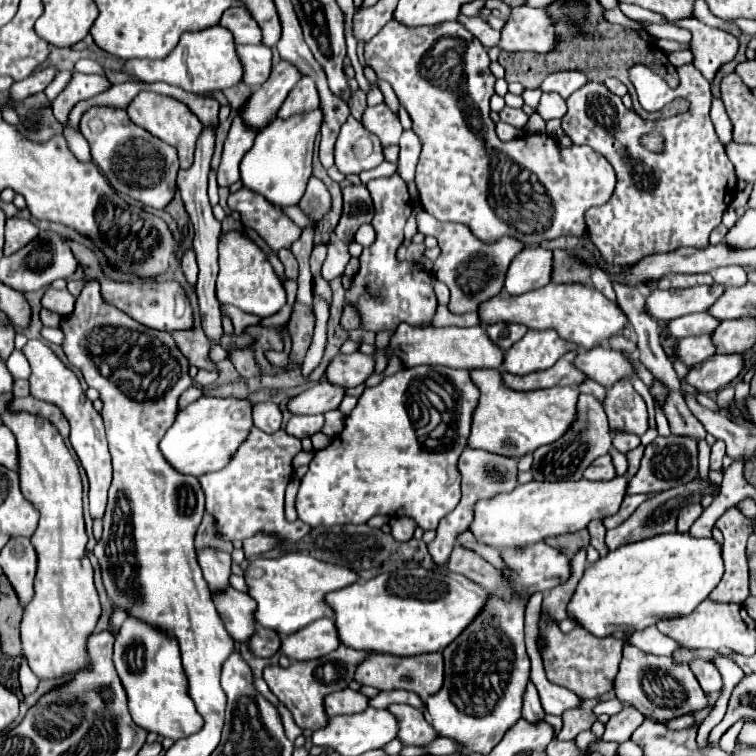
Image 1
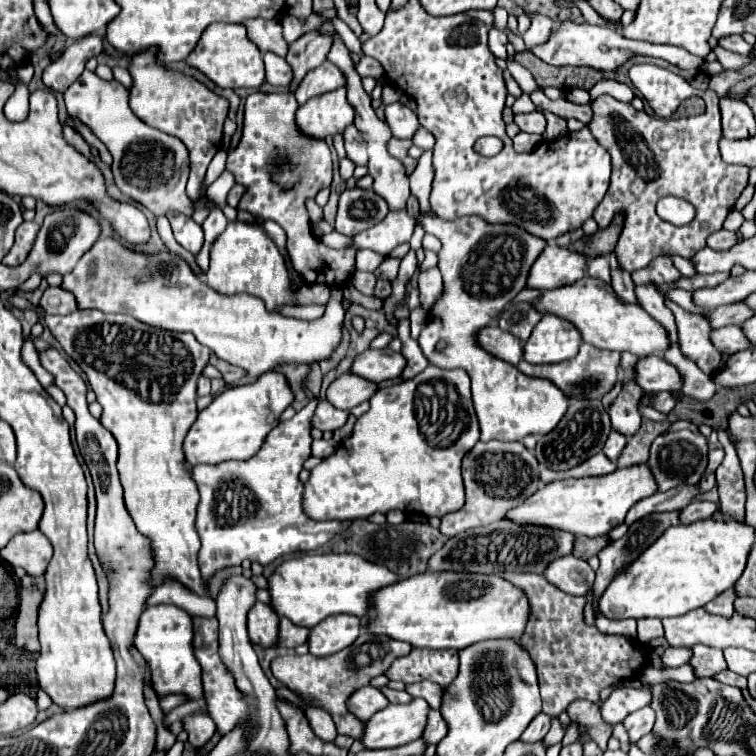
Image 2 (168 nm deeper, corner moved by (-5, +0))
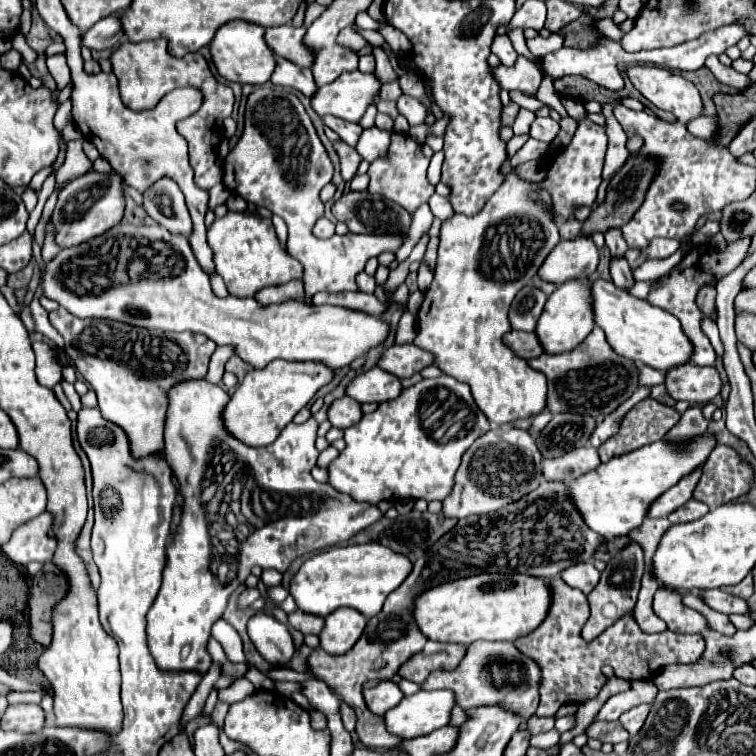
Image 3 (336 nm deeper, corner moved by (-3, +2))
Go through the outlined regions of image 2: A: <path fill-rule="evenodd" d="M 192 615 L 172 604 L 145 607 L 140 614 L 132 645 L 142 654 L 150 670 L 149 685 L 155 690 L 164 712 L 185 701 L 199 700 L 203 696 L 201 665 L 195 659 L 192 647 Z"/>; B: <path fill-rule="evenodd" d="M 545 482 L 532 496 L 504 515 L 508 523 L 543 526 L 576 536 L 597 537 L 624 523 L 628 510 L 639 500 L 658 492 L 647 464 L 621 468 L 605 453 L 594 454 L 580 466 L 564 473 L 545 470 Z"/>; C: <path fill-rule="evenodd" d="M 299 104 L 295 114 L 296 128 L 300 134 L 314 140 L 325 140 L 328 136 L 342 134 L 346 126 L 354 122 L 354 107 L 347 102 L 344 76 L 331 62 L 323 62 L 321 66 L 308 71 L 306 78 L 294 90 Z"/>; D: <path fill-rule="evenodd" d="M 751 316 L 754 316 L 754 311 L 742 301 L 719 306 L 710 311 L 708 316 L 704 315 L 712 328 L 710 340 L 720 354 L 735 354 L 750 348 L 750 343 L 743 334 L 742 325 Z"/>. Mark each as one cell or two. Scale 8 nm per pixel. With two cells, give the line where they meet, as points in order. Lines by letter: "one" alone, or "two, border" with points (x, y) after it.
A: two, border (159, 699), (170, 693), (177, 693), (181, 694), (185, 700)
B: two, border (617, 466), (614, 470), (604, 475), (567, 476), (549, 482)
C: two, border (343, 87), (339, 86), (326, 93), (320, 93), (299, 106)
D: two, border (741, 325), (724, 325), (712, 329)

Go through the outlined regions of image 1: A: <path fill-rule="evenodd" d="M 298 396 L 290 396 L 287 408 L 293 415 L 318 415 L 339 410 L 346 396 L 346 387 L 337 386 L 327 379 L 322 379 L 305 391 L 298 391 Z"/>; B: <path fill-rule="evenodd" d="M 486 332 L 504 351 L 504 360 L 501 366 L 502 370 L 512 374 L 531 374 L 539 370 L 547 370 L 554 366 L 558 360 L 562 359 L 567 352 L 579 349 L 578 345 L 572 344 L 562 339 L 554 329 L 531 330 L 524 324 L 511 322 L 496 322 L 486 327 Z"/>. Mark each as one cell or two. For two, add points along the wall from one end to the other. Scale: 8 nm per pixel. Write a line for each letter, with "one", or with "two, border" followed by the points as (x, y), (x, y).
A: one
B: two, border (529, 329), (517, 340), (505, 353)

